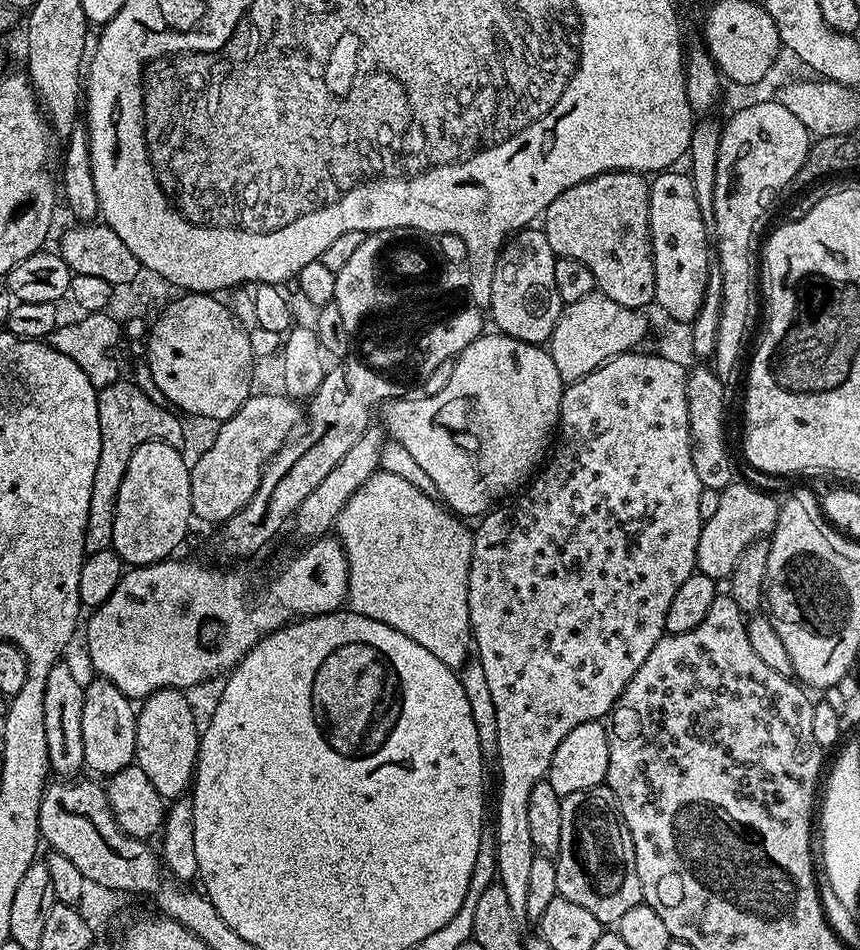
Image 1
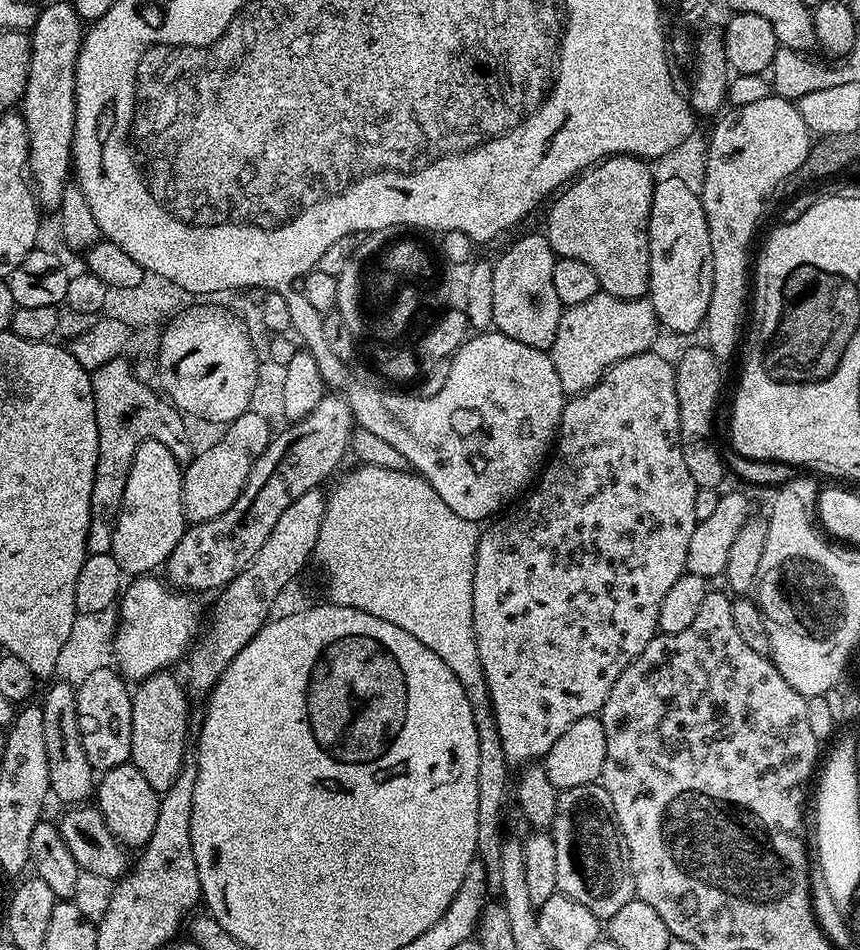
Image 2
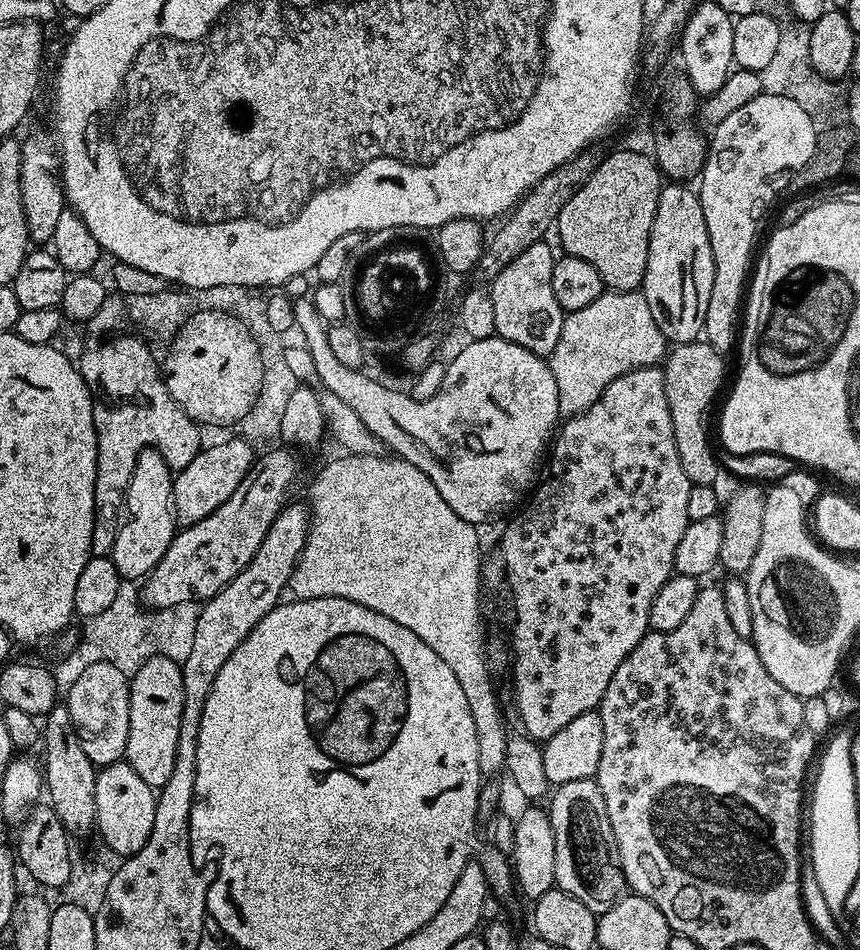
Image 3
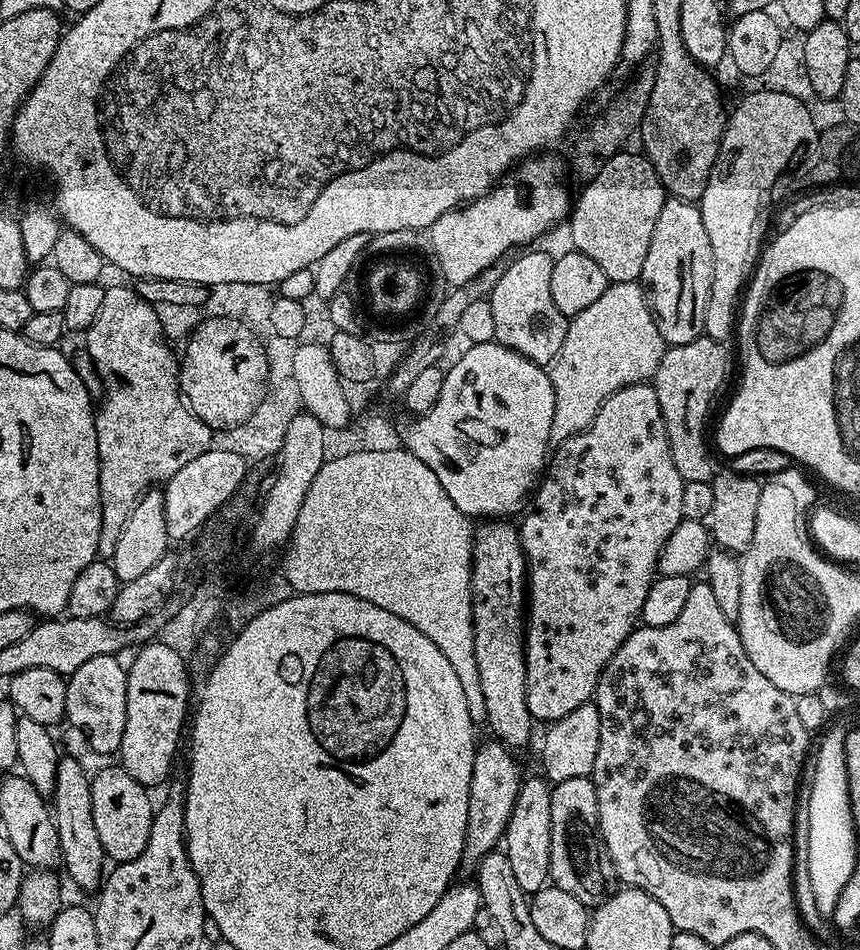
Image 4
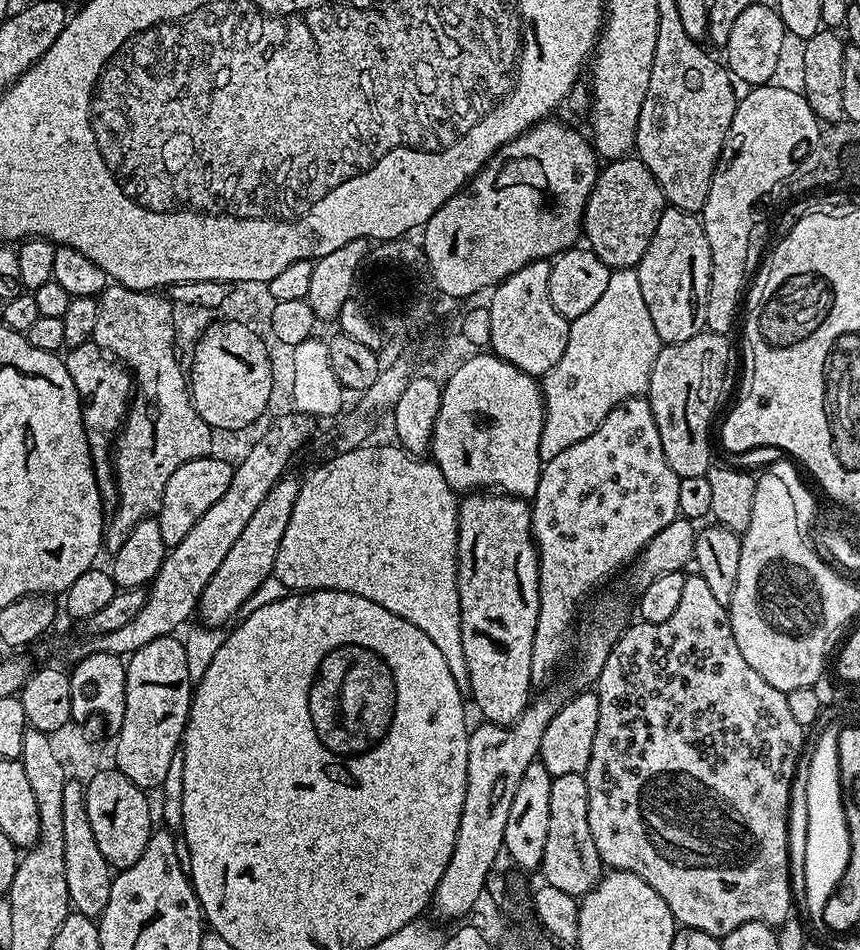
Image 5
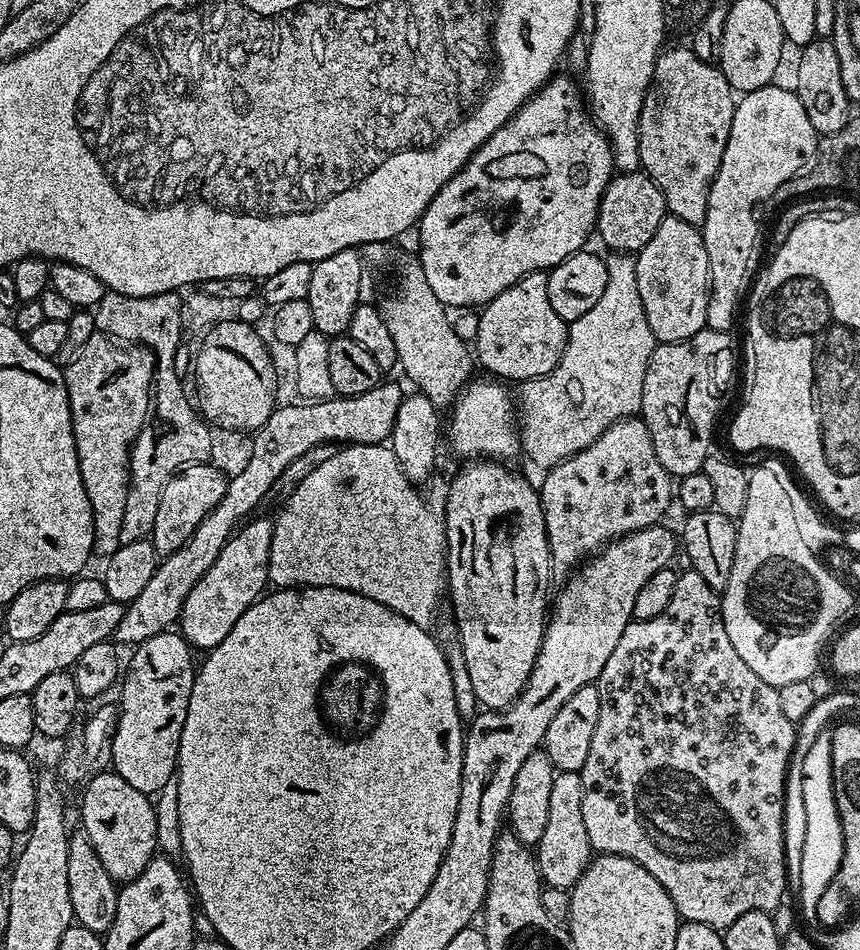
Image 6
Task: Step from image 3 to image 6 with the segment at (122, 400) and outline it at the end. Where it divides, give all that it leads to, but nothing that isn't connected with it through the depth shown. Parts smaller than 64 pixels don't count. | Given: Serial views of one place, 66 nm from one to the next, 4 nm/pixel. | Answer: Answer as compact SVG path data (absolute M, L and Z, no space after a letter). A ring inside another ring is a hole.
M105 291L102 302L94 309L99 331L117 341L143 346L154 357L156 404L154 400L154 415L141 428L128 459L128 493L126 514L122 518L121 544L149 539L154 526L154 514L158 514L158 502L162 502L162 490L166 482L170 482L180 469L189 464L207 464L212 459L212 428L194 407L193 401L192 404L188 401L184 384L176 373L178 365L175 354L182 345L182 306L179 291L153 296L127 296Z

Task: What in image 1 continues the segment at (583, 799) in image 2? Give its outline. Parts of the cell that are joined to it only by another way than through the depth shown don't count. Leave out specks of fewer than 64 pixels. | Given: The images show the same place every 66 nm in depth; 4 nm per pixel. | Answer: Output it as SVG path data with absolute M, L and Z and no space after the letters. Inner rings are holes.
M606 786L578 790L574 794L563 797L562 806L562 842L560 853L554 858L558 874L558 893L570 902L578 902L598 918L602 926L615 926L626 914L626 910L634 910L644 899L642 886L638 882L638 870L634 858L634 842L630 838L630 830L622 827L620 808L611 790Z

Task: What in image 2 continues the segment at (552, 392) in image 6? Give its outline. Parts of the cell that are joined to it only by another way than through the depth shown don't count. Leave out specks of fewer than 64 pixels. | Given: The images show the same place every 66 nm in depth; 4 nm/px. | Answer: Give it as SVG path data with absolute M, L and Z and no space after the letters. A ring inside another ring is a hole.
M599 291L594 298L578 302L578 306L564 308L560 313L558 334L550 349L562 390L569 397L590 390L618 362L649 351L655 345L652 343L656 340L656 332L656 311L648 298L623 300Z

